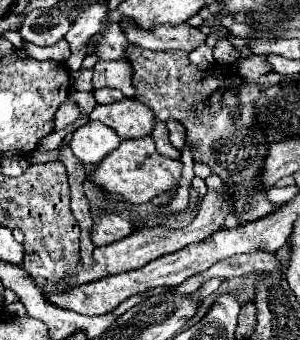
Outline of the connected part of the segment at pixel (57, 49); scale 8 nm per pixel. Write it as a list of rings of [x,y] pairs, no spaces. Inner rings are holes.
[[[65,40],[49,46],[49,48],[39,48],[39,46],[33,46],[33,44],[25,44],[23,52],[35,60],[55,60],[56,62],[64,63],[71,56],[71,48]]]

